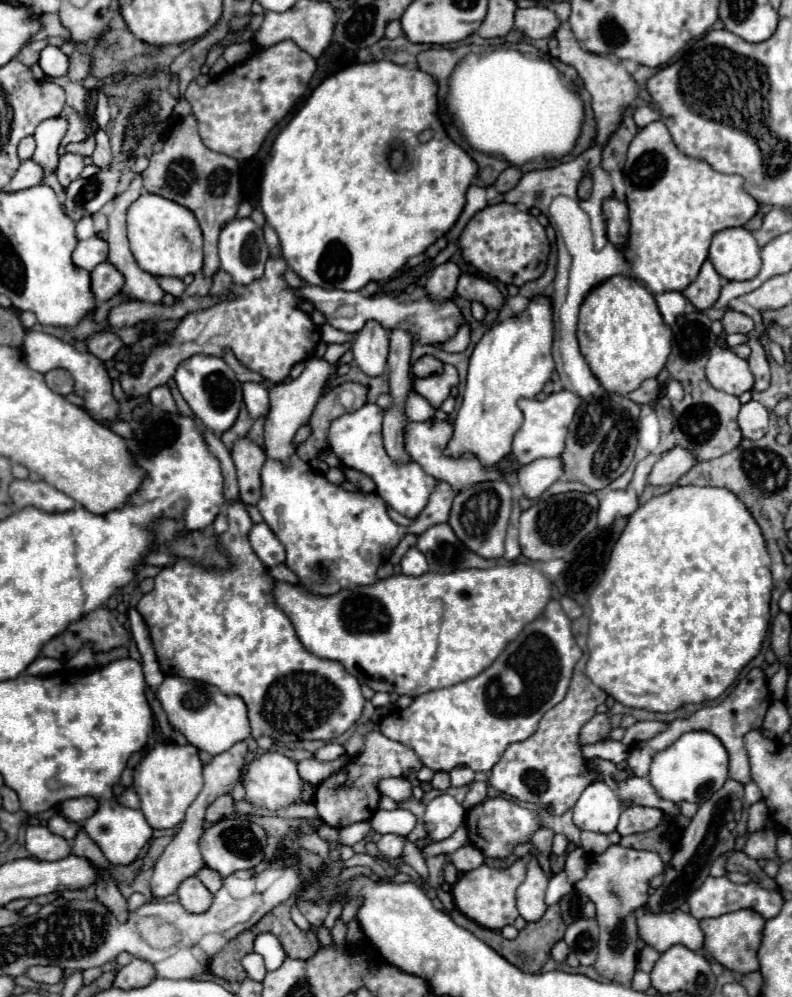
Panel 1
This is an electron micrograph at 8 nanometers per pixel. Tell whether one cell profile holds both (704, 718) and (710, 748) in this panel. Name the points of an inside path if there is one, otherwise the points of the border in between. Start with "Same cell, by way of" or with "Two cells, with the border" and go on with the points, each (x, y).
Two cells, with the border (680, 737), (682, 734), (693, 732), (694, 730), (711, 732), (720, 739), (720, 742), (728, 751), (729, 769)

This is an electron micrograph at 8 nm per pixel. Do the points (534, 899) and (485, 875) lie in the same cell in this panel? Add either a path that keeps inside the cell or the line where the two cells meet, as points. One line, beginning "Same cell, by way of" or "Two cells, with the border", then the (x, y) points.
Two cells, with the border (519, 915), (515, 899), (516, 890), (525, 880), (528, 864), (537, 858)

